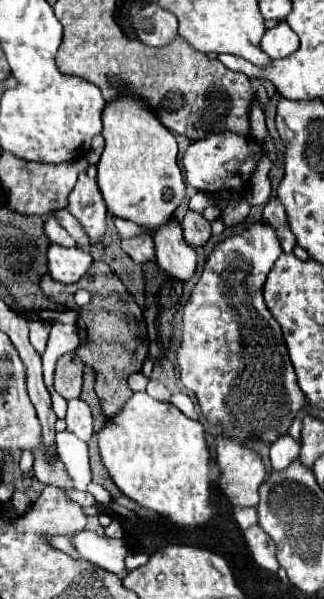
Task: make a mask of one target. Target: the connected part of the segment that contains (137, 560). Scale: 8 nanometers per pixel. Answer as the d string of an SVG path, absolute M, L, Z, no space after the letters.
M128 553L124 563L126 563L126 571L134 571L136 567L142 567L144 563L148 563L148 555L146 553Z

